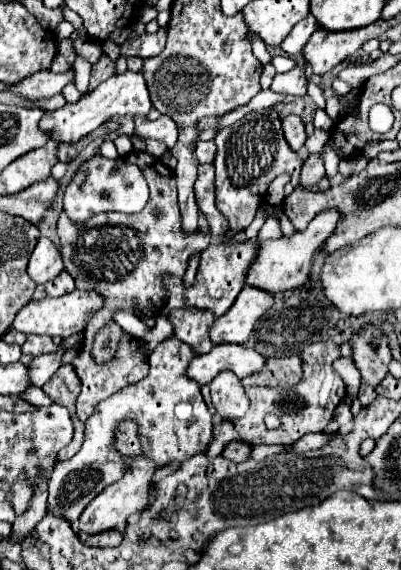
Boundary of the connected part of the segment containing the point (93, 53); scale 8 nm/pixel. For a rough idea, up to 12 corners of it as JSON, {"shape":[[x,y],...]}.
{"shape":[[73,32],[75,50],[91,64],[101,56],[99,42],[83,42]]}

